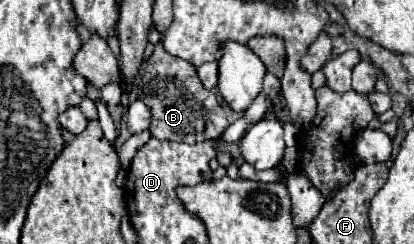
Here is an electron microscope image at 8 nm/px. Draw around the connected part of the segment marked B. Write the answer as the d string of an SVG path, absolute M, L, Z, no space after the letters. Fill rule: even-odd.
M161 42L155 44L151 58L143 64L135 88L137 88L137 98L145 102L145 106L151 110L149 132L157 140L197 144L199 128L201 128L201 142L209 138L219 138L227 128L227 118L221 104L217 102L213 92L207 92L203 88L195 66L165 52Z

